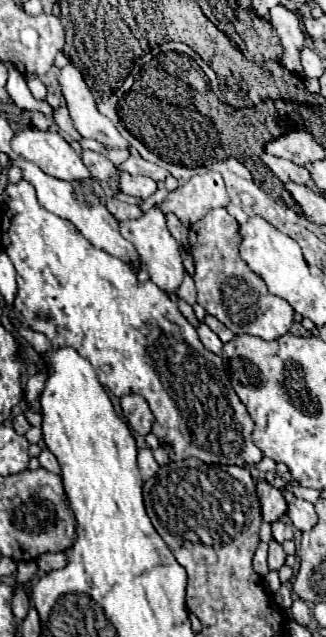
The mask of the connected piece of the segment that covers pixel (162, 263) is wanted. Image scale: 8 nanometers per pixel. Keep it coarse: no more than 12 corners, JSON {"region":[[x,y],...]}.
{"region":[[158,208],[120,224],[150,274],[172,294],[186,274]]}

